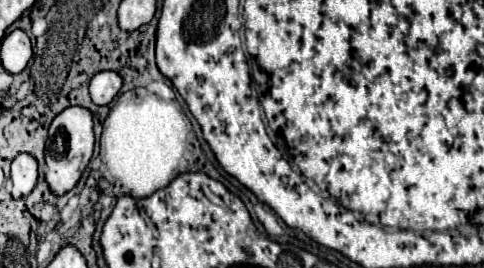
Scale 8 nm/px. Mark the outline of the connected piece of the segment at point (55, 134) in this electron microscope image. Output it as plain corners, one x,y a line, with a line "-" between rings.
66,108
62,114
58,114
50,124
50,136
46,142
46,182
50,186
50,192
56,196
62,196
70,192
82,172
86,170
94,150
94,132
92,132
92,114
86,108

